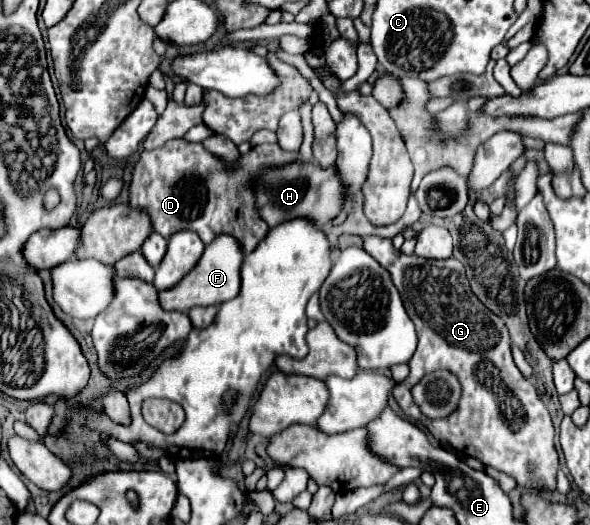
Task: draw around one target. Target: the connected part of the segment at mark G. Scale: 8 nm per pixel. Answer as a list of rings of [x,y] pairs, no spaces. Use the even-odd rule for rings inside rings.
[[[377,235],[365,237],[363,249],[391,273],[419,337],[419,347],[409,361],[409,377],[393,389],[393,397],[403,413],[425,425],[437,441],[445,439],[461,455],[475,457],[483,465],[515,477],[523,489],[553,491],[559,455],[553,443],[555,431],[549,411],[531,381],[515,367],[511,339],[503,319],[491,313],[473,295],[463,263],[453,257],[443,261],[417,255],[405,257],[401,251],[393,249],[391,239]],[[437,369],[447,369],[459,379],[461,399],[455,413],[441,419],[429,419],[415,405],[411,389],[423,375]]]

